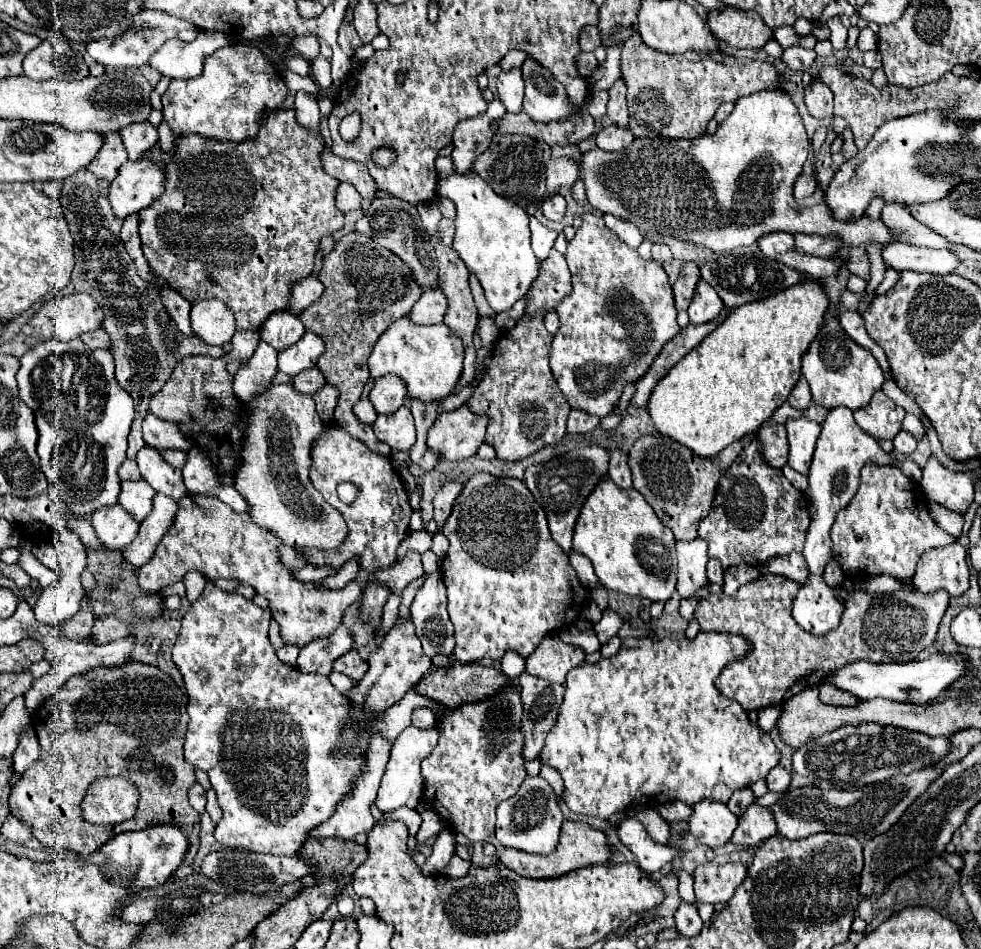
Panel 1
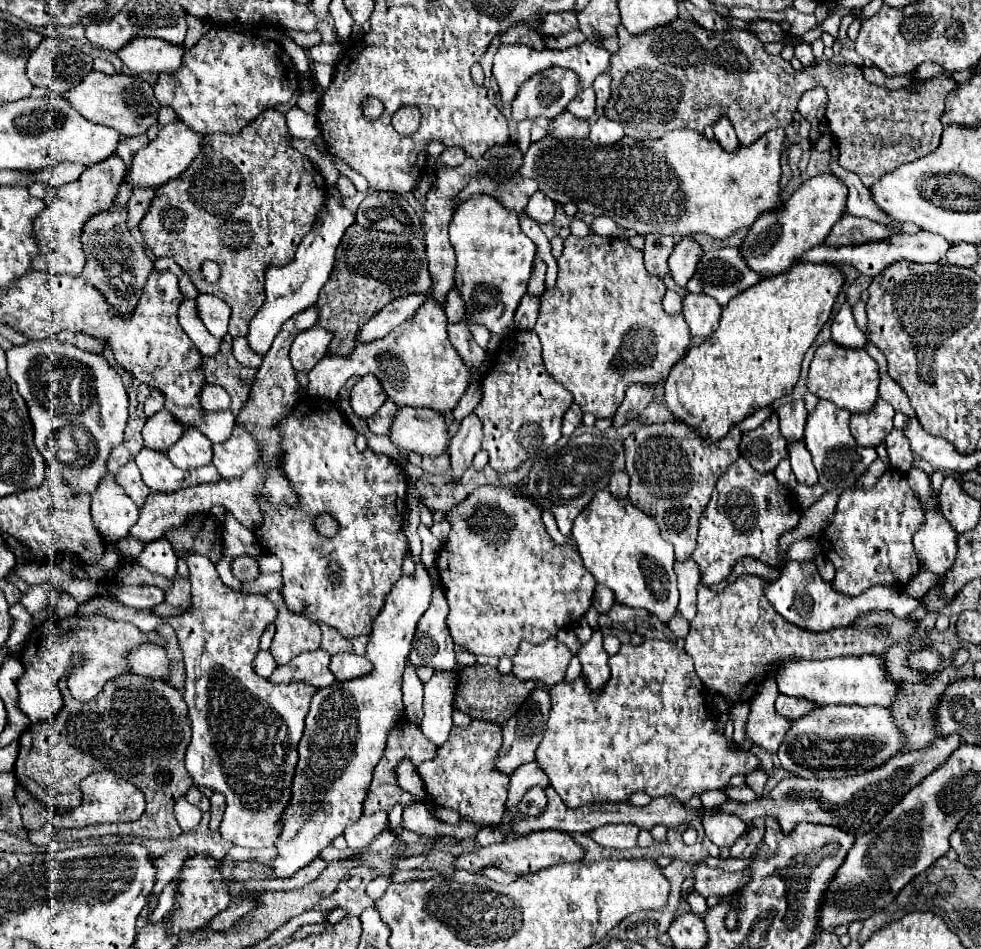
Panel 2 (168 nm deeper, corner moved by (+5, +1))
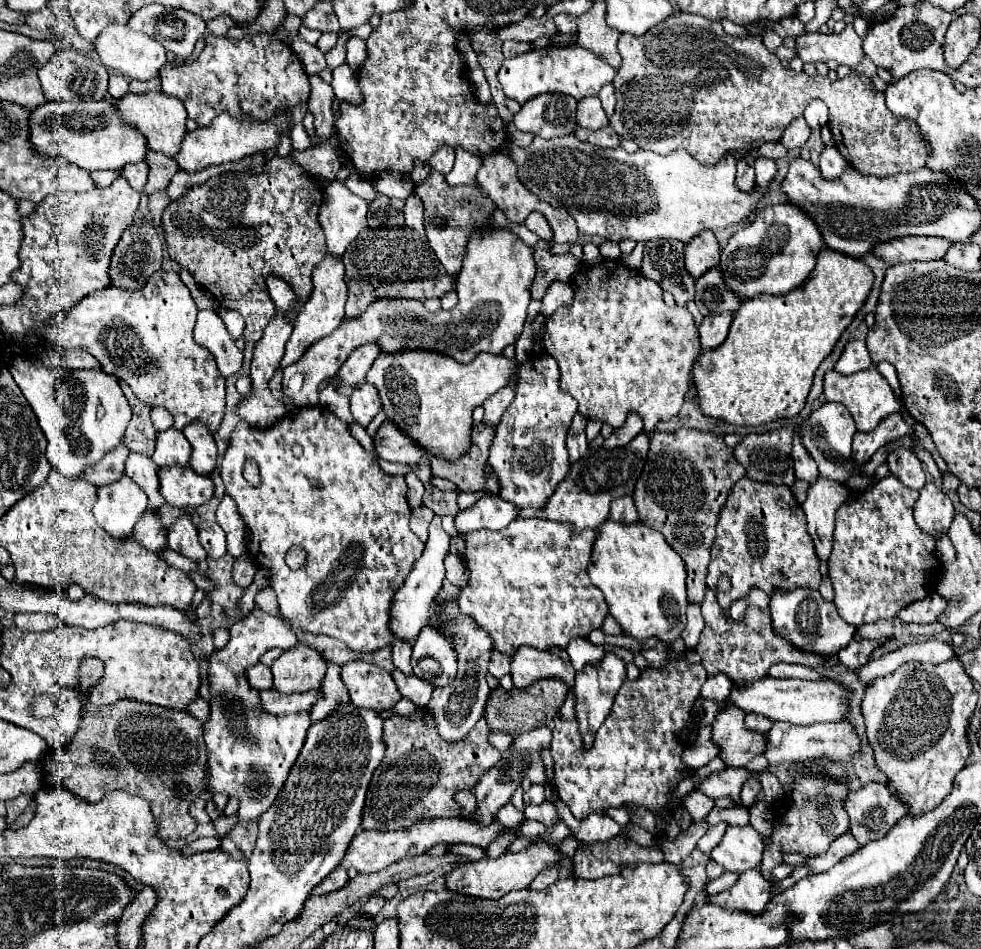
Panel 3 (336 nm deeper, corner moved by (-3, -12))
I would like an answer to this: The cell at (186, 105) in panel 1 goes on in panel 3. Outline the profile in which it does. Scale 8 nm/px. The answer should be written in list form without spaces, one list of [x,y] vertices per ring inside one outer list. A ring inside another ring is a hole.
[[[255,34],[255,36],[245,36],[241,40],[207,36],[205,50],[197,60],[167,62],[165,68],[159,70],[159,78],[161,78],[161,90],[169,96],[177,96],[185,104],[189,118],[195,120],[199,126],[209,126],[211,120],[221,112],[229,112],[229,114],[245,112],[251,114],[253,118],[269,118],[275,114],[277,108],[293,108],[301,102],[307,102],[311,90],[309,76],[305,74],[301,60],[275,34]]]

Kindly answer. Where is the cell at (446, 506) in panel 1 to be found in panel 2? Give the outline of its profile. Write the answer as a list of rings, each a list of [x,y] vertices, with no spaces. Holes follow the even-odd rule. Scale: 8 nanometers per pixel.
[[[467,415],[461,421],[461,427],[457,431],[457,435],[451,439],[449,445],[449,455],[451,455],[451,471],[453,479],[447,483],[447,487],[451,491],[455,491],[455,487],[461,481],[463,471],[471,465],[473,455],[481,449],[481,439],[483,439],[483,431],[481,431],[481,421],[477,419],[477,415]]]

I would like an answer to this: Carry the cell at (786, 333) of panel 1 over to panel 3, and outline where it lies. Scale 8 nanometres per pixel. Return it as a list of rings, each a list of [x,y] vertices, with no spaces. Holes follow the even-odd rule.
[[[823,248],[817,254],[815,270],[799,288],[783,296],[759,294],[743,302],[727,340],[719,348],[703,352],[693,366],[701,410],[735,426],[759,426],[797,416],[805,406],[815,370],[865,304],[873,280],[871,268],[859,258]]]

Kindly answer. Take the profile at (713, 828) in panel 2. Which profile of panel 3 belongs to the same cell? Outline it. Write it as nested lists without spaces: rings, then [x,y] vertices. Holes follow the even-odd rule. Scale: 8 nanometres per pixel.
[[[729,826],[719,846],[711,852],[711,858],[729,872],[745,872],[759,868],[763,858],[763,838],[749,826]]]

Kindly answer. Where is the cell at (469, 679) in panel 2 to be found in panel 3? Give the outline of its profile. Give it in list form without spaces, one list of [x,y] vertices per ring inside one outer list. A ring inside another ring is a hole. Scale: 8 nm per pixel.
[[[555,678],[533,682],[531,686],[527,686],[523,690],[513,688],[509,692],[505,692],[503,688],[497,688],[489,694],[489,700],[485,706],[485,720],[493,732],[507,732],[513,736],[535,730],[539,726],[549,726],[551,720],[555,718],[555,714],[559,712],[559,708],[563,706],[569,690],[571,688],[565,682],[555,680]]]

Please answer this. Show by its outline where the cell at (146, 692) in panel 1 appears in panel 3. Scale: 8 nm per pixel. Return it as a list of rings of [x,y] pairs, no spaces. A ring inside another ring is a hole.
[[[119,700],[103,708],[87,706],[81,728],[69,748],[59,754],[43,754],[41,764],[45,770],[43,788],[67,788],[87,802],[99,802],[105,794],[113,790],[125,790],[127,794],[145,798],[151,806],[153,816],[161,818],[161,826],[157,830],[157,836],[161,840],[187,838],[197,826],[197,822],[193,822],[193,816],[189,814],[189,806],[193,804],[193,798],[197,798],[197,794],[205,790],[207,748],[203,742],[203,724],[185,712],[133,700]]]

